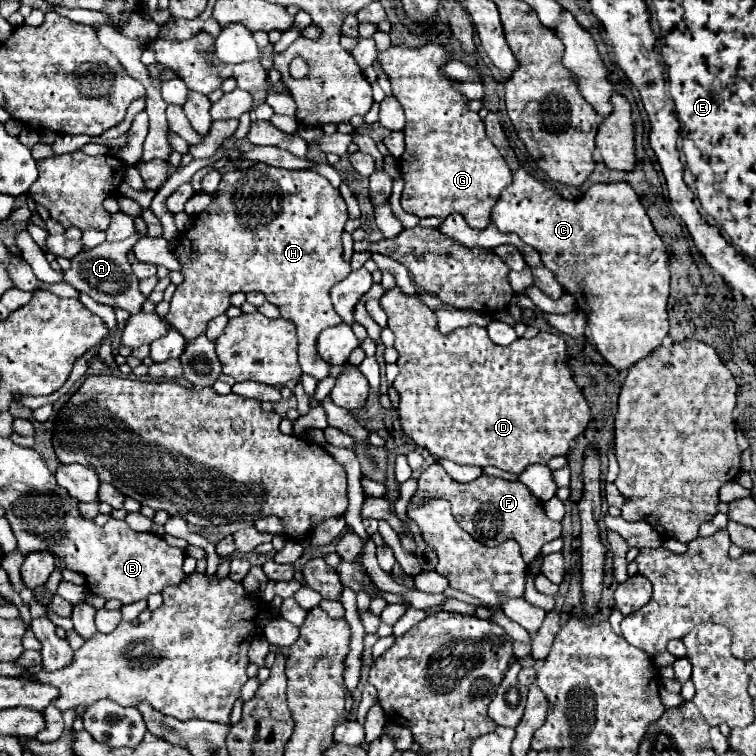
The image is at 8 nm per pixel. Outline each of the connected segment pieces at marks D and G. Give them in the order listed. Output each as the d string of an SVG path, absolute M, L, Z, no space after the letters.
M392 288L388 292L384 292L384 296L380 298L382 308L388 314L388 328L394 332L396 342L394 348L398 350L400 358L398 358L398 368L400 374L394 380L394 388L400 394L400 408L398 408L398 416L402 422L402 430L422 448L430 450L432 456L438 458L448 458L456 464L470 464L470 466L496 466L500 470L506 472L514 472L514 474L522 474L528 466L532 464L546 464L552 456L566 456L566 452L570 450L570 442L586 428L586 424L590 422L590 406L586 402L586 398L582 396L582 392L578 390L574 378L572 378L572 370L568 368L568 350L566 350L566 342L562 340L562 336L556 336L552 332L540 332L536 338L526 340L526 338L518 338L514 340L510 346L498 346L488 338L486 328L480 326L466 326L466 328L458 328L450 334L442 334L438 330L438 320L436 314L420 302L418 296L406 296L400 292L400 288Z
M390 44L384 52L378 52L382 72L392 84L394 98L402 104L406 112L406 152L400 158L400 172L404 178L404 194L400 204L406 212L416 214L418 218L442 216L446 218L452 212L460 212L472 228L486 228L490 224L490 210L496 204L500 192L510 186L512 172L504 162L498 148L488 140L484 132L484 122L478 112L468 108L468 98L454 90L456 80L448 78L442 72L442 66L450 60L448 50L442 44L424 44L420 48L406 48L402 44Z

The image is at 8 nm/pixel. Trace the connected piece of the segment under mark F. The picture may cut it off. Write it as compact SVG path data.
M432 464L418 478L418 490L412 498L414 504L426 504L428 498L444 498L452 504L456 522L480 544L498 546L506 540L516 540L522 548L524 562L530 564L542 550L542 546L554 538L560 538L560 522L552 522L544 514L542 502L522 482L510 482L504 478L480 476L468 484L454 482L440 464Z

